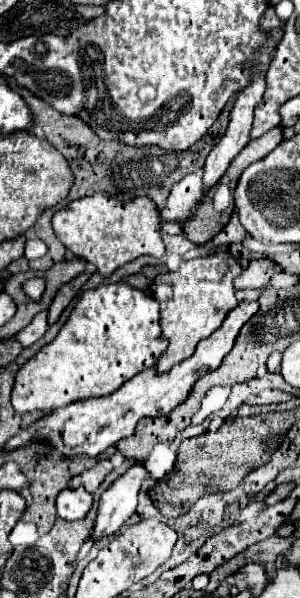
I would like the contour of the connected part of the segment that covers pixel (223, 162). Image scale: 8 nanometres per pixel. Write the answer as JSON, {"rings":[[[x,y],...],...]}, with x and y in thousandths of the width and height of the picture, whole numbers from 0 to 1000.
{"rings":[[[817,102],[810,112],[837,119],[837,132],[830,132],[830,142],[810,145],[797,156],[790,156],[790,166],[770,179],[770,199],[763,199],[763,212],[750,219],[750,226],[730,232],[730,239],[703,249],[703,256],[690,259],[690,269],[683,269],[683,293],[677,293],[677,319],[690,319],[697,313],[710,313],[737,296],[743,289],[757,286],[763,273],[790,263],[790,256],[830,239],[830,216],[837,216],[837,202],[843,202],[843,182],[850,176],[863,172],[863,166],[877,162],[883,156],[883,142],[890,142],[890,119],[850,119],[843,112],[863,109],[863,102]]]}

